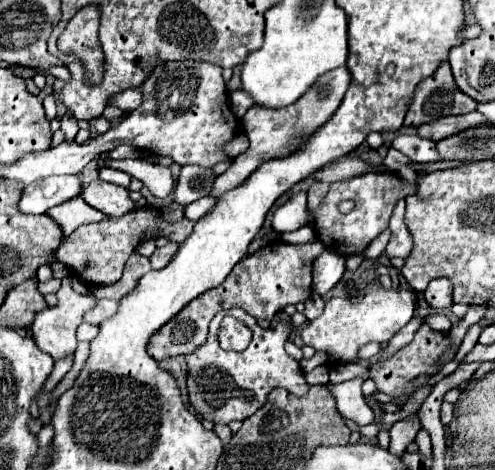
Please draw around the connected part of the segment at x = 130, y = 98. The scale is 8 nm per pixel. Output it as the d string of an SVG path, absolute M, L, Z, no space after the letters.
M140 89L120 91L120 93L112 95L112 99L108 99L108 105L120 107L122 111L134 111L140 105Z

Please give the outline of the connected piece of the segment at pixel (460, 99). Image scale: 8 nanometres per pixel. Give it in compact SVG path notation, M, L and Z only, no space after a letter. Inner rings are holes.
M442 61L436 73L426 77L414 91L404 125L418 127L446 115L462 115L476 109L476 101L462 93L452 77L448 61Z

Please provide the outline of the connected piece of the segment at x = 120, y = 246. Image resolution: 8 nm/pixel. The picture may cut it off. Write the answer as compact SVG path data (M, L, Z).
M148 207L148 209L130 211L128 215L122 215L122 217L108 217L98 223L80 225L68 237L68 241L58 247L56 261L64 263L68 267L68 271L72 275L76 275L80 281L84 281L86 285L94 287L94 285L114 283L122 277L124 263L128 261L130 253L138 247L144 231L148 227L152 227L152 223L156 223L156 219L160 219L160 215L156 215L154 207Z

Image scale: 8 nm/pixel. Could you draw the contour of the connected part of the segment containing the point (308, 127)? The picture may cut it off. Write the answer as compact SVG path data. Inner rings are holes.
M338 67L334 71L328 71L328 75L322 75L316 81L316 87L312 87L312 91L308 91L308 95L304 95L304 99L298 99L296 103L292 103L292 107L282 107L280 111L268 111L268 109L262 109L256 105L250 107L242 119L244 133L250 139L250 147L246 153L238 155L232 161L232 165L228 167L226 173L216 177L210 196L218 197L224 191L240 185L254 171L256 165L260 165L268 159L274 159L274 157L284 157L288 151L296 151L296 147L300 147L300 143L310 135L310 131L314 131L316 127L320 127L320 123L330 119L330 115L340 105L348 85L350 85L348 67Z

